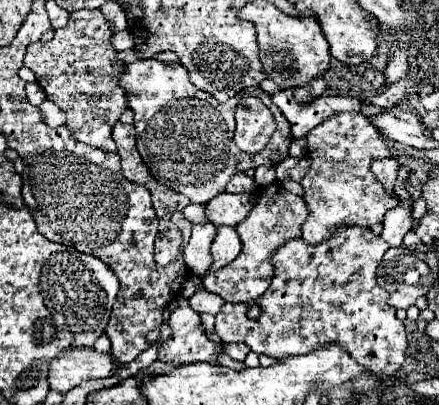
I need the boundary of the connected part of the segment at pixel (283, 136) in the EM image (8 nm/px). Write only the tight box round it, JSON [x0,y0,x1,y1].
[119,60,291,204]

